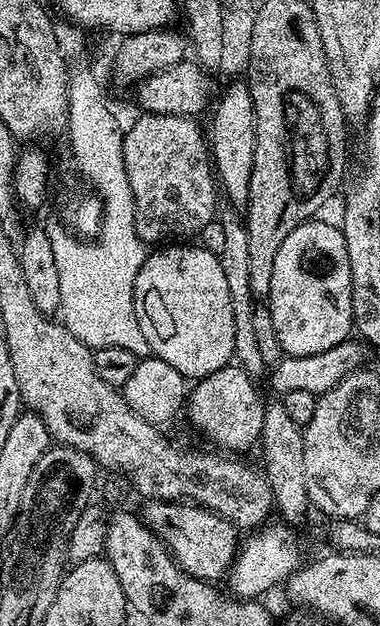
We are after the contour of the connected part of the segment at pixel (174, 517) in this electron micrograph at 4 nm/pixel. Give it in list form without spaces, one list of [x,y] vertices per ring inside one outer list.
[[[149,501],[144,504],[143,518],[152,531],[161,536],[162,543],[178,567],[196,579],[224,580],[239,550],[238,528],[219,517],[211,509],[188,501]]]

